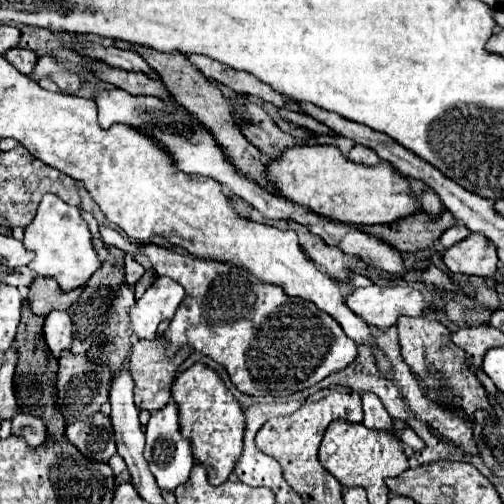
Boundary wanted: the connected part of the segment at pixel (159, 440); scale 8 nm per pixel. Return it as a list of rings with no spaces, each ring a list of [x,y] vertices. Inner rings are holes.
[[[167,404],[165,408],[157,410],[151,414],[151,420],[147,424],[145,430],[147,436],[147,444],[145,444],[145,460],[149,462],[149,470],[157,480],[157,486],[161,490],[173,492],[179,484],[185,484],[185,480],[189,480],[189,472],[195,464],[193,454],[191,454],[191,446],[189,442],[185,442],[185,438],[181,436],[179,430],[179,416],[177,416],[177,408],[175,404]]]

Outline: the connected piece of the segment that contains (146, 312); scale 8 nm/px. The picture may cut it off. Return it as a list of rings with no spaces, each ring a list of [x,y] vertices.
[[[159,276],[145,294],[129,308],[129,320],[137,338],[153,340],[159,322],[171,320],[185,298],[183,288],[165,276]]]

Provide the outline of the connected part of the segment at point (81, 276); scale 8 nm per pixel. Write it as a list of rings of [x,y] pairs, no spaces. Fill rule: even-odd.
[[[45,194],[39,202],[37,214],[29,228],[25,228],[23,244],[29,252],[33,252],[33,272],[37,276],[49,276],[57,280],[61,292],[71,292],[75,288],[81,288],[87,284],[87,280],[93,276],[93,272],[101,266],[93,252],[91,244],[91,232],[87,228],[87,222],[81,218],[81,212],[77,206],[65,204],[59,196]]]

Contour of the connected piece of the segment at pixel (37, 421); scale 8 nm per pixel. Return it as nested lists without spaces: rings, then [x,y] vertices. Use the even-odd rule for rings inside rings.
[[[17,414],[11,422],[11,434],[15,436],[25,436],[27,446],[41,446],[45,442],[45,426],[41,422],[41,418],[37,416],[23,416]]]

